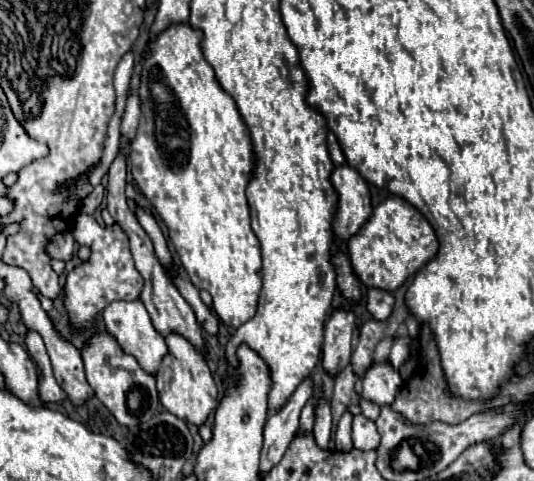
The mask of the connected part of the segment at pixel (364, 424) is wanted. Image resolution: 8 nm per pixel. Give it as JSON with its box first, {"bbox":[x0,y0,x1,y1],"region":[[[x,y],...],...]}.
{"bbox":[352,415,380,451],"region":[[[356,415],[352,423],[352,441],[356,449],[370,451],[380,445],[380,435],[376,431],[376,423],[366,419],[364,415]]]}

